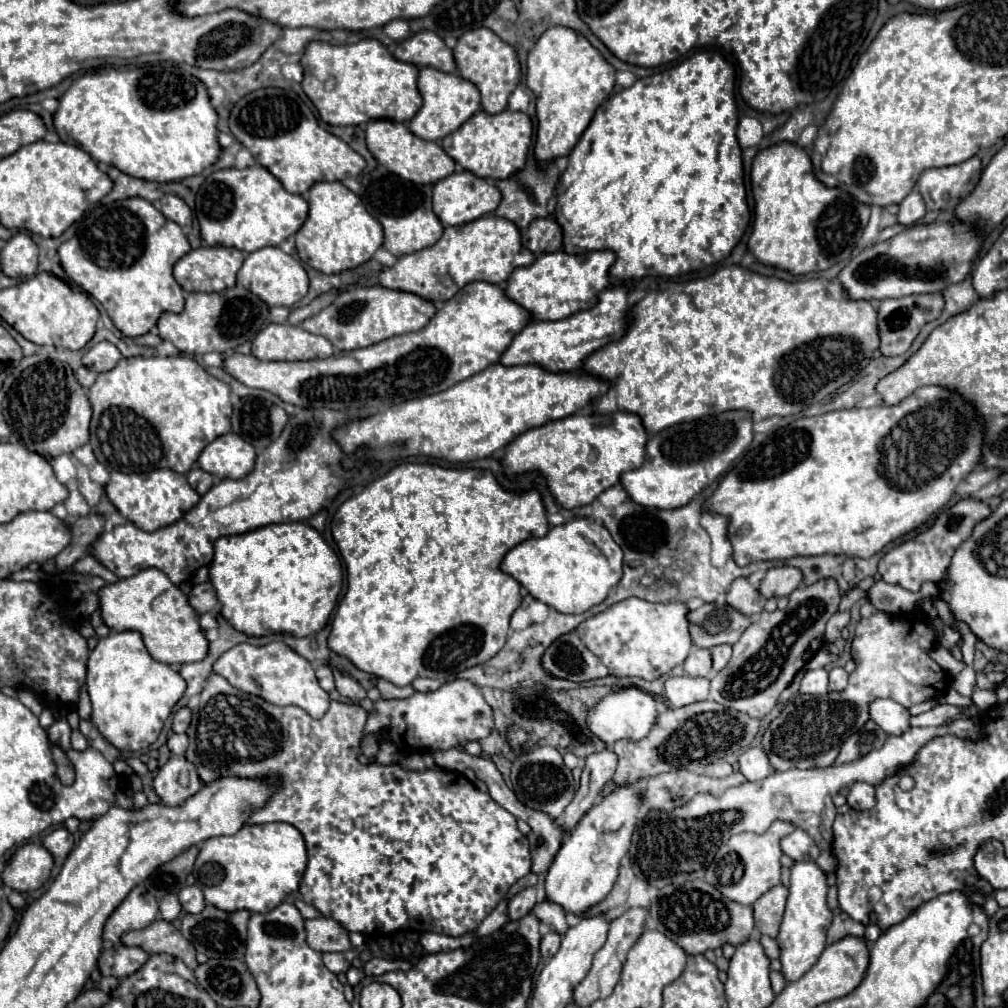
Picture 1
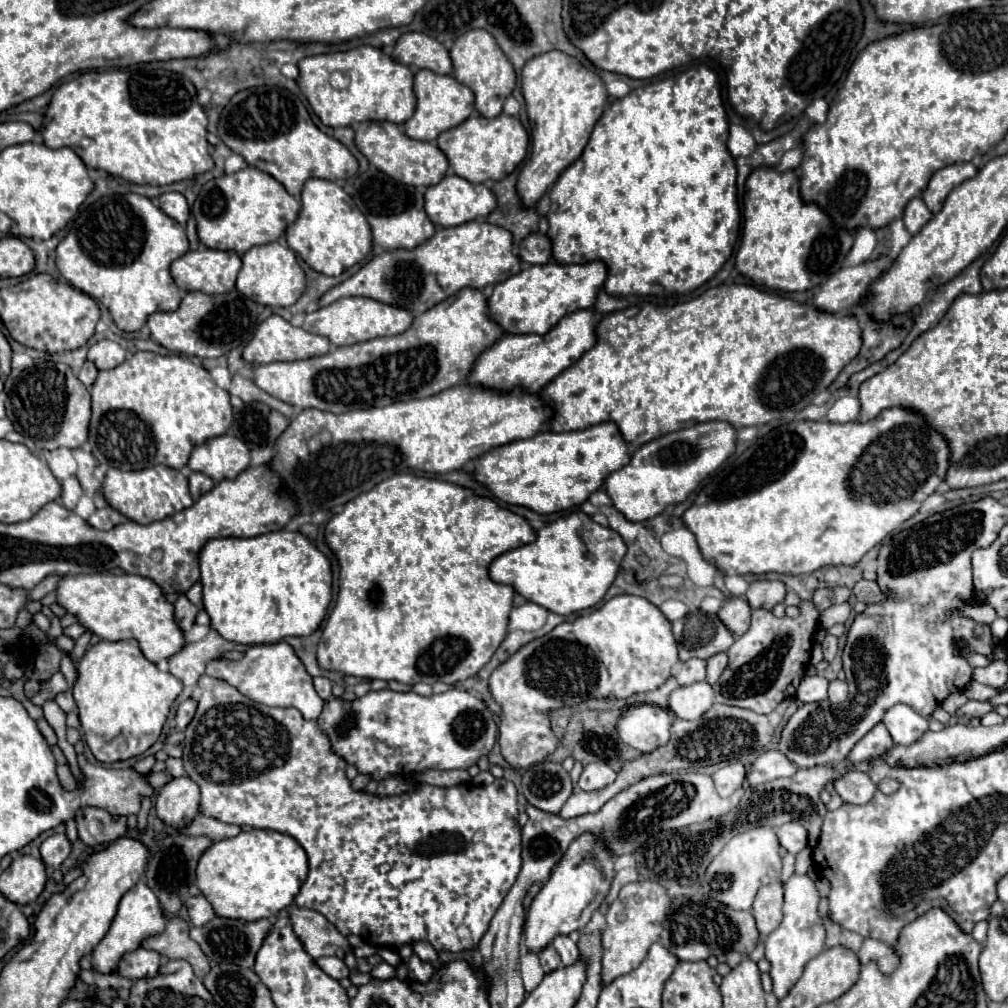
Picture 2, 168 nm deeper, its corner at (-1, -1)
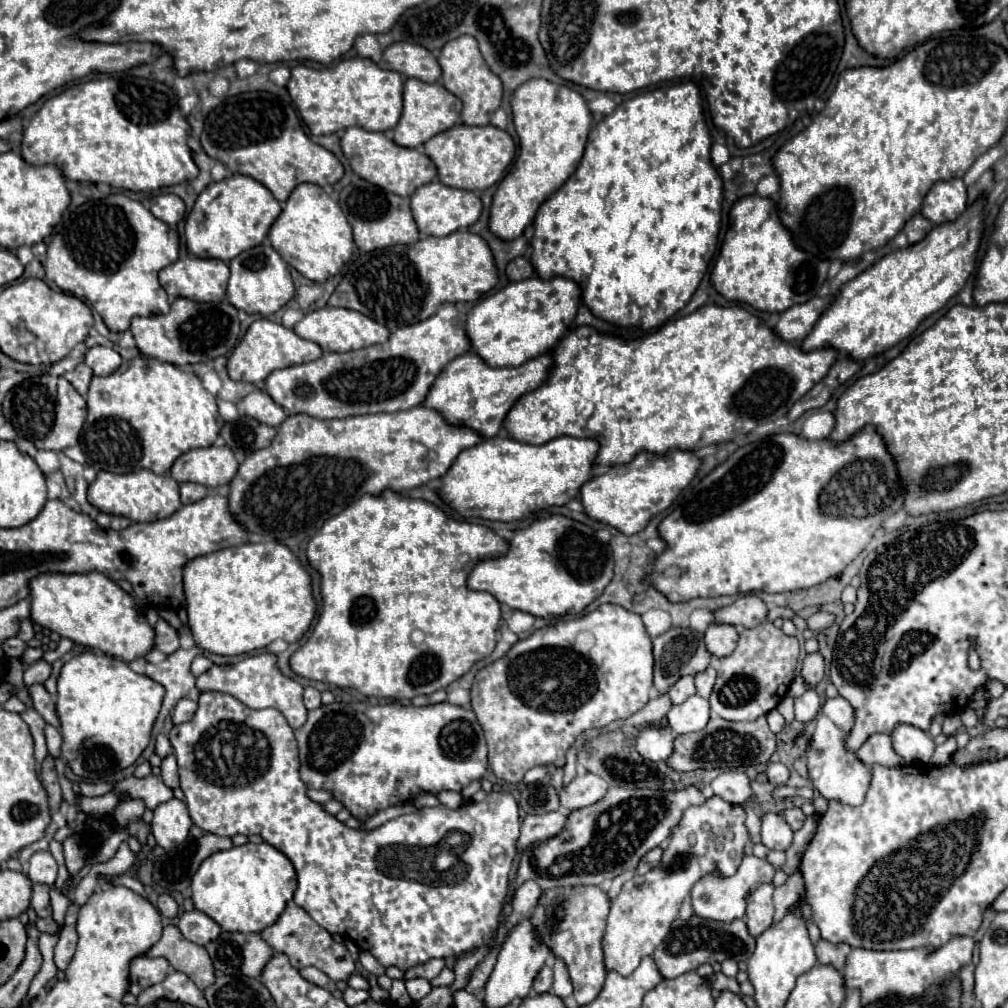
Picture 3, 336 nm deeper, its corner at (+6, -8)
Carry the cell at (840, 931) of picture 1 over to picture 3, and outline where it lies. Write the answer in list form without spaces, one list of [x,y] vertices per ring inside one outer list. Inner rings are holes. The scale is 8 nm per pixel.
[[[819,940],[819,944],[815,946],[817,952],[817,960],[819,964],[831,964],[835,970],[843,970],[843,962],[847,958],[847,954],[851,952],[851,946],[847,944],[831,944],[827,940]]]

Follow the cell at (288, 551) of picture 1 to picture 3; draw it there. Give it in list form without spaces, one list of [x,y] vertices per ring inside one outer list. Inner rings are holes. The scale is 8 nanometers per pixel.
[[[281,542],[241,544],[193,558],[183,568],[183,592],[195,644],[221,656],[247,654],[275,640],[297,642],[315,618],[311,578]]]

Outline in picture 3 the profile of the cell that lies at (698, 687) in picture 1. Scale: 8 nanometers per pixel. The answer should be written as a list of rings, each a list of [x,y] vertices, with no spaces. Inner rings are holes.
[[[695,694],[695,696],[687,698],[683,704],[671,706],[667,720],[675,734],[699,732],[709,722],[709,702],[705,698],[701,698],[699,694]]]

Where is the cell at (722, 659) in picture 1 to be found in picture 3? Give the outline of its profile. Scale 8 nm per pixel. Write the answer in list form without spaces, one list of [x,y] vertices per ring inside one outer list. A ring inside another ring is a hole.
[[[709,666],[707,670],[695,674],[695,686],[697,686],[699,696],[709,698],[711,690],[713,690],[713,684],[715,684],[715,668],[713,666]]]

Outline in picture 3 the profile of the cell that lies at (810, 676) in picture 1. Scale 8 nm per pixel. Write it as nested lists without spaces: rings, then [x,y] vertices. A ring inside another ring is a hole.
[[[811,688],[795,700],[795,720],[807,724],[817,716],[819,708],[821,708],[821,700],[819,700],[817,692]]]

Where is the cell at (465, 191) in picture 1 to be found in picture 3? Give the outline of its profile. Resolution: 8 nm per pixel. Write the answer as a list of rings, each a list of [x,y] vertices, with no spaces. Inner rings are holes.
[[[431,182],[415,190],[411,196],[411,212],[413,220],[417,222],[417,228],[425,236],[447,236],[459,228],[467,228],[473,222],[477,222],[481,214],[481,200],[469,192],[469,190],[459,190],[459,188],[449,188],[441,182]]]

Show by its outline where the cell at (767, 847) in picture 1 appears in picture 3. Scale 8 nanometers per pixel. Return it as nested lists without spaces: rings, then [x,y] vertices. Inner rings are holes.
[[[745,854],[735,876],[731,878],[723,878],[723,876],[707,876],[703,880],[699,880],[693,890],[691,890],[691,904],[693,904],[693,912],[699,916],[699,918],[705,918],[705,920],[715,920],[715,922],[733,922],[737,918],[743,918],[745,916],[745,904],[747,904],[747,898],[753,890],[757,890],[761,884],[767,884],[771,882],[775,876],[775,868],[765,862],[763,858],[757,858],[753,854]]]

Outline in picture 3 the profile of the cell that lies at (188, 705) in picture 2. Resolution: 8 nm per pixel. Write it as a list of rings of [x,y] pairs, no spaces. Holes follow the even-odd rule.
[[[183,698],[177,702],[177,706],[173,708],[173,722],[175,724],[183,724],[183,722],[189,722],[193,718],[197,710],[197,702],[191,700],[191,698]]]

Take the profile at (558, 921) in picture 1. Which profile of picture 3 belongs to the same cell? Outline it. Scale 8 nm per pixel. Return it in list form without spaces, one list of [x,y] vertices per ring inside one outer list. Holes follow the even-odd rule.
[[[555,960],[553,964],[553,970],[555,970],[555,982],[553,982],[553,994],[559,996],[559,998],[569,998],[573,994],[573,986],[571,986],[571,978],[567,974],[567,968],[563,966],[563,962]]]

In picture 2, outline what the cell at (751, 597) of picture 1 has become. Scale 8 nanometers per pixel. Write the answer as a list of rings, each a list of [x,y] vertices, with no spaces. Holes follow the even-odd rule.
[[[730,597],[718,611],[718,617],[726,623],[726,627],[730,627],[730,631],[736,637],[748,631],[750,615],[752,615],[752,607],[744,597]]]

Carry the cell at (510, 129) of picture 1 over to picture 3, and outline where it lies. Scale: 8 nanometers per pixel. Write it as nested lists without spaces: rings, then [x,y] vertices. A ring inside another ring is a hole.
[[[455,124],[453,128],[429,138],[423,144],[423,152],[435,162],[441,184],[481,192],[503,178],[515,156],[515,142],[505,130],[499,130],[495,126]]]

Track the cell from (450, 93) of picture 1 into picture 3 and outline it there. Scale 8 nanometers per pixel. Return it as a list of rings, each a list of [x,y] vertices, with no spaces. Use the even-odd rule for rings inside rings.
[[[407,78],[403,88],[403,114],[393,128],[393,142],[405,148],[419,148],[431,136],[455,126],[461,116],[461,106],[461,100],[445,90],[441,84],[427,84],[417,78]]]

